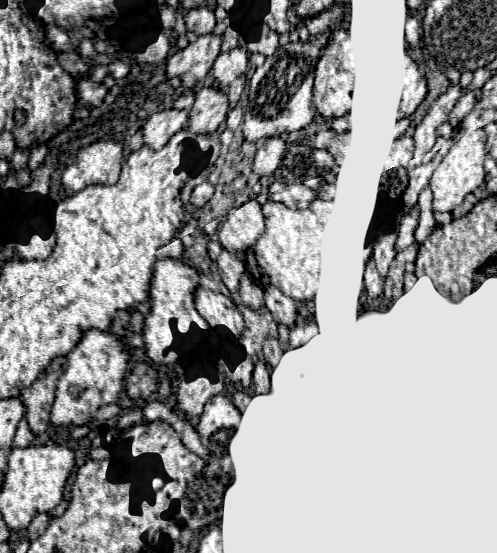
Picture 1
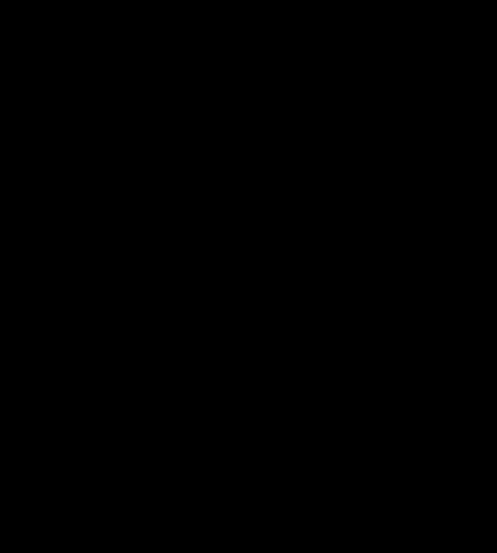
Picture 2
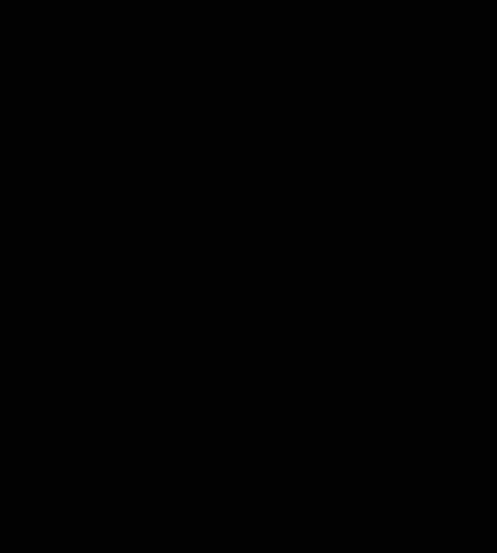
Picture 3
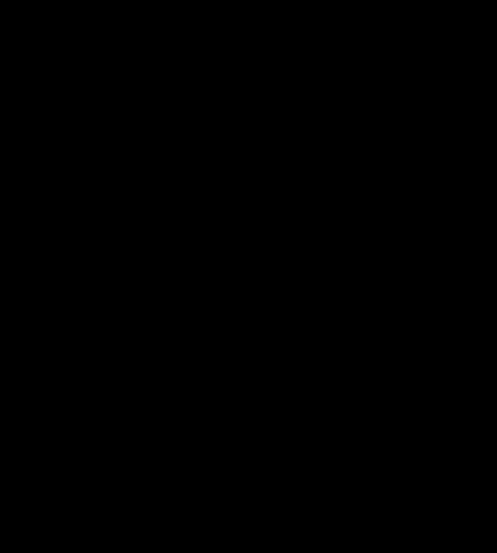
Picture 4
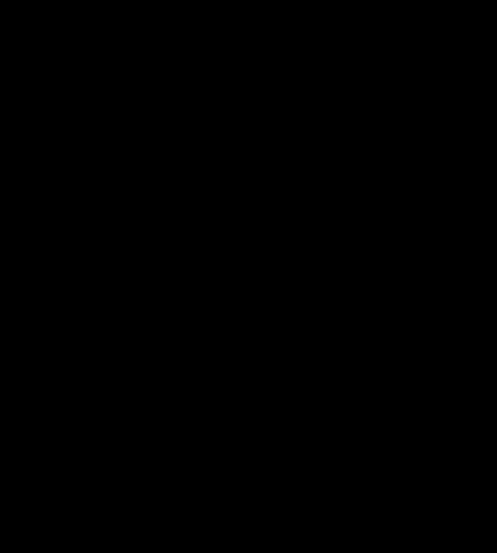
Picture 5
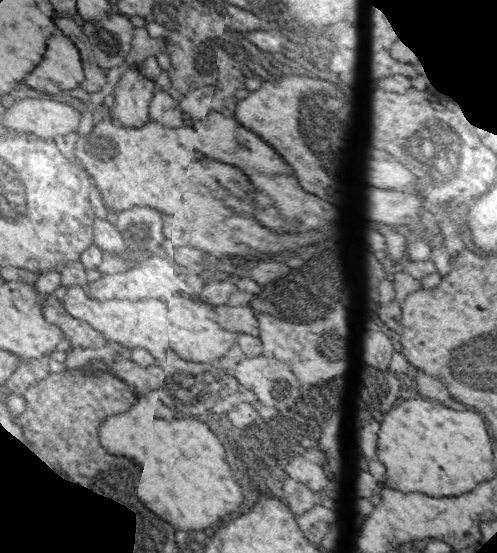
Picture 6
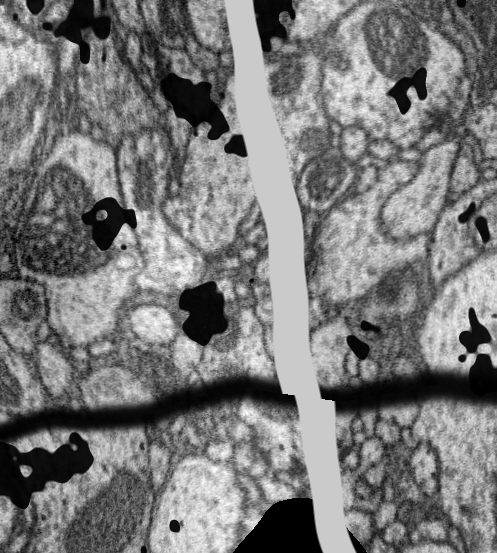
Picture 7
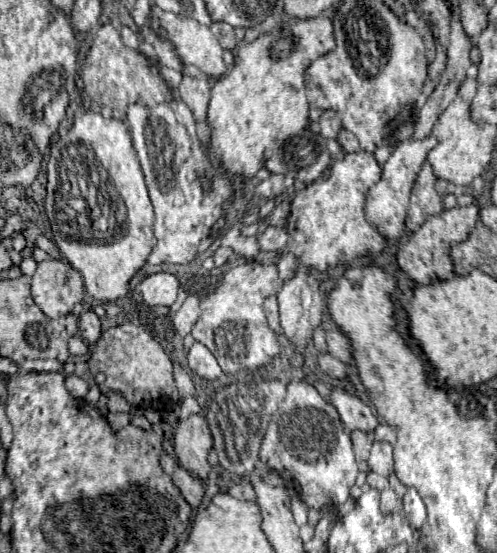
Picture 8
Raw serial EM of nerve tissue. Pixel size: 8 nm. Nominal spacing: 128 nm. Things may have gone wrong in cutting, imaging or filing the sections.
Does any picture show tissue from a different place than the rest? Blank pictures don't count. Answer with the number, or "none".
none

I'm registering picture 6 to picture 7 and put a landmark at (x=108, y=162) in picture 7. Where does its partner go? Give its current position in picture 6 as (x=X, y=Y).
(x=248, y=112)

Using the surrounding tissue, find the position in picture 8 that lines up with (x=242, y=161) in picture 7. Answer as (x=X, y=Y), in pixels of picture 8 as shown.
(x=253, y=124)

